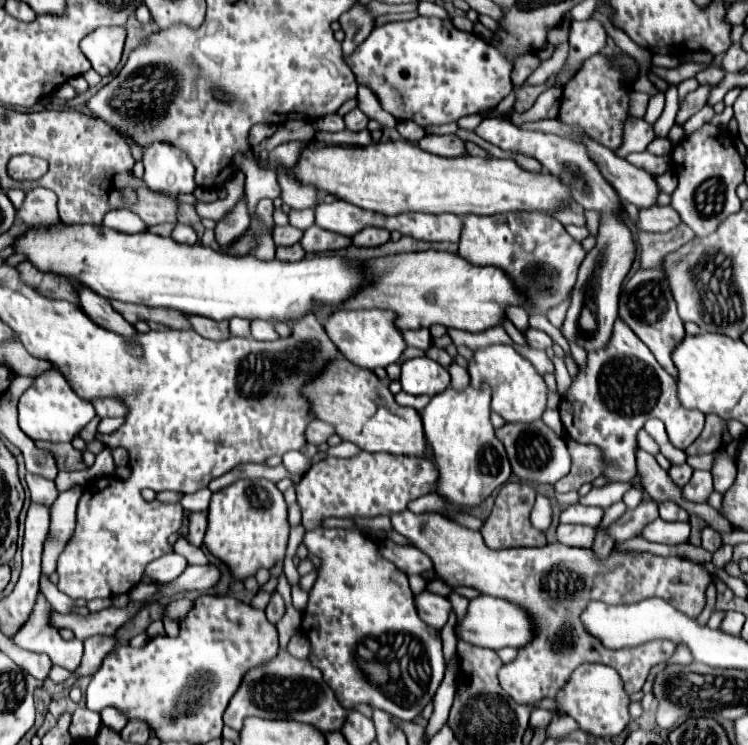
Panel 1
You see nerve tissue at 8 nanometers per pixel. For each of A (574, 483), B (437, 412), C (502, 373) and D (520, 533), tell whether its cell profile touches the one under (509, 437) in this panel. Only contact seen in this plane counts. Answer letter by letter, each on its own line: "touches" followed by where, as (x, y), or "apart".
A: touches (570, 462)
B: touches (505, 452)
C: touches (522, 422)
D: touches (526, 481)

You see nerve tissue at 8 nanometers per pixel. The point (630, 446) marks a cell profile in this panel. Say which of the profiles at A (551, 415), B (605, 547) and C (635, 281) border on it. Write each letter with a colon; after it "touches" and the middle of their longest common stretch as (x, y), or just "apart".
A: touches (561, 421)
B: apart
C: touches (648, 348)

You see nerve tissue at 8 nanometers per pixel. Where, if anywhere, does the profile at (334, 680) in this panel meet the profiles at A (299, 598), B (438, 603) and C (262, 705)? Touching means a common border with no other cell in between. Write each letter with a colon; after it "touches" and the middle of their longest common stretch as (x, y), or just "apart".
A: touches (306, 603)
B: touches (421, 617)
C: touches (327, 684)

